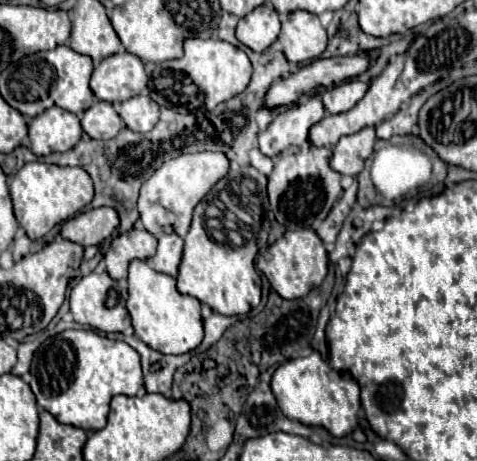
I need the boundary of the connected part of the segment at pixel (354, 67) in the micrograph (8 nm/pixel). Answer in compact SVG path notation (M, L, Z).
M357 53L357 55L345 55L345 57L329 57L329 59L315 59L313 63L309 65L303 65L299 67L297 73L285 77L285 79L279 79L271 85L271 89L267 91L267 97L265 97L265 105L267 107L279 107L279 105L291 105L295 103L303 93L309 93L311 89L315 87L333 87L333 85L341 85L345 79L351 79L351 77L357 77L361 73L365 73L371 65L371 55L367 53Z

